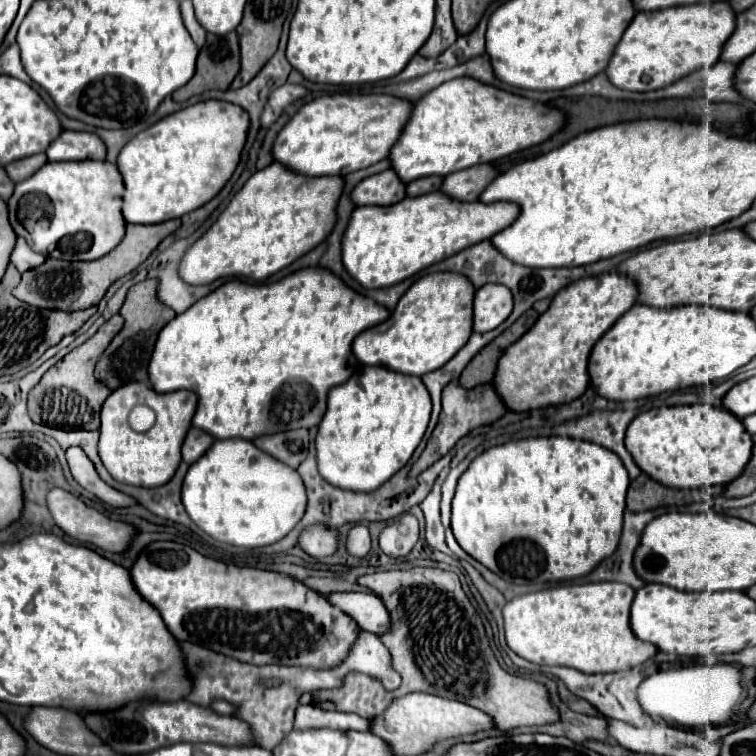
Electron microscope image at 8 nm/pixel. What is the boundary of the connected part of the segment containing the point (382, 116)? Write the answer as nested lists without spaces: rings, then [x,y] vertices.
[[[322,95],[302,105],[282,127],[272,145],[272,159],[298,175],[344,177],[386,159],[408,111],[408,101],[390,95]]]

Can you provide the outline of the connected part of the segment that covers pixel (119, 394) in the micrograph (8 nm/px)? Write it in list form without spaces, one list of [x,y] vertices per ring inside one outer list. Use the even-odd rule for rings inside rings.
[[[128,383],[128,387],[118,387],[106,401],[100,413],[100,441],[98,455],[108,469],[108,473],[126,485],[136,487],[160,487],[168,483],[180,465],[180,447],[184,435],[190,429],[190,421],[196,411],[196,395],[192,391],[156,393],[146,383]],[[144,403],[156,411],[156,425],[146,433],[136,433],[128,425],[128,413],[134,405]]]

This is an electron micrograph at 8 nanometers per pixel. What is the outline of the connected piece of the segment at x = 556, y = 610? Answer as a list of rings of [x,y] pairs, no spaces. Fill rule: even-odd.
[[[600,581],[518,595],[502,609],[506,643],[516,655],[540,665],[568,665],[584,673],[630,669],[658,651],[650,643],[640,643],[628,627],[628,607],[634,593],[626,583]]]

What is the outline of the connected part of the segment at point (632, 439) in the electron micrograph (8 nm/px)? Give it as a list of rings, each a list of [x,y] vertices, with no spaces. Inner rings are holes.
[[[696,403],[696,405],[658,407],[640,413],[628,425],[626,447],[630,455],[636,459],[636,465],[644,473],[648,473],[654,481],[676,489],[696,489],[696,487],[710,487],[710,485],[726,485],[732,479],[736,479],[752,455],[752,437],[748,435],[748,431],[744,431],[742,421],[730,411],[726,411],[724,407]]]

